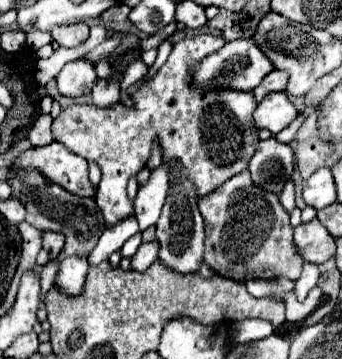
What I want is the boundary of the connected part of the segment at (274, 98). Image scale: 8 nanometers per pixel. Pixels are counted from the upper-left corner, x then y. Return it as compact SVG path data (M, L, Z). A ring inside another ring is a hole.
M270 93L264 101L258 103L254 111L254 125L276 135L278 131L286 129L296 117L298 111L286 93Z

